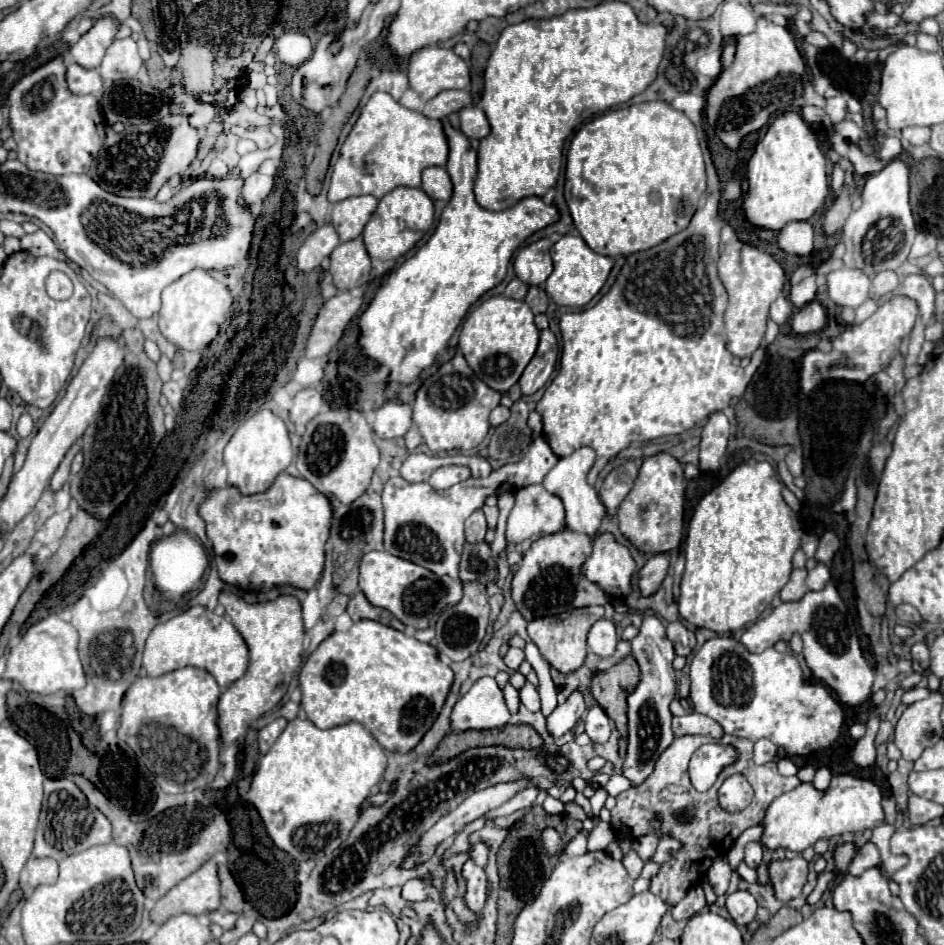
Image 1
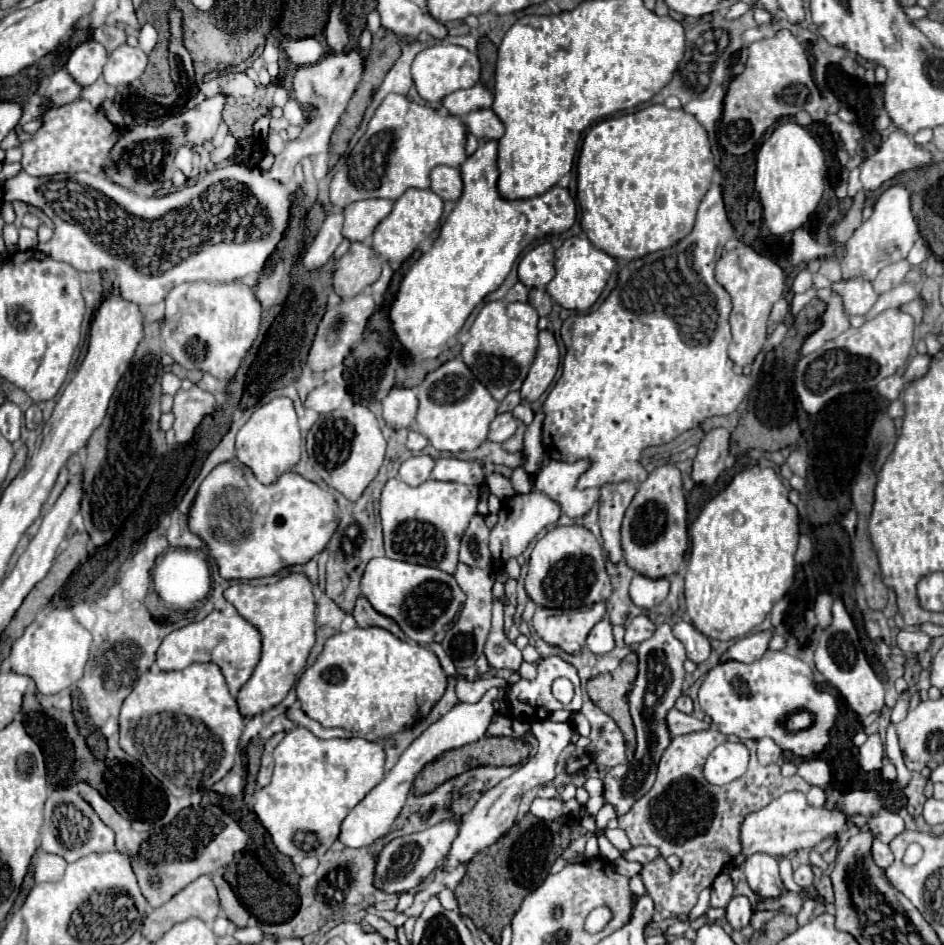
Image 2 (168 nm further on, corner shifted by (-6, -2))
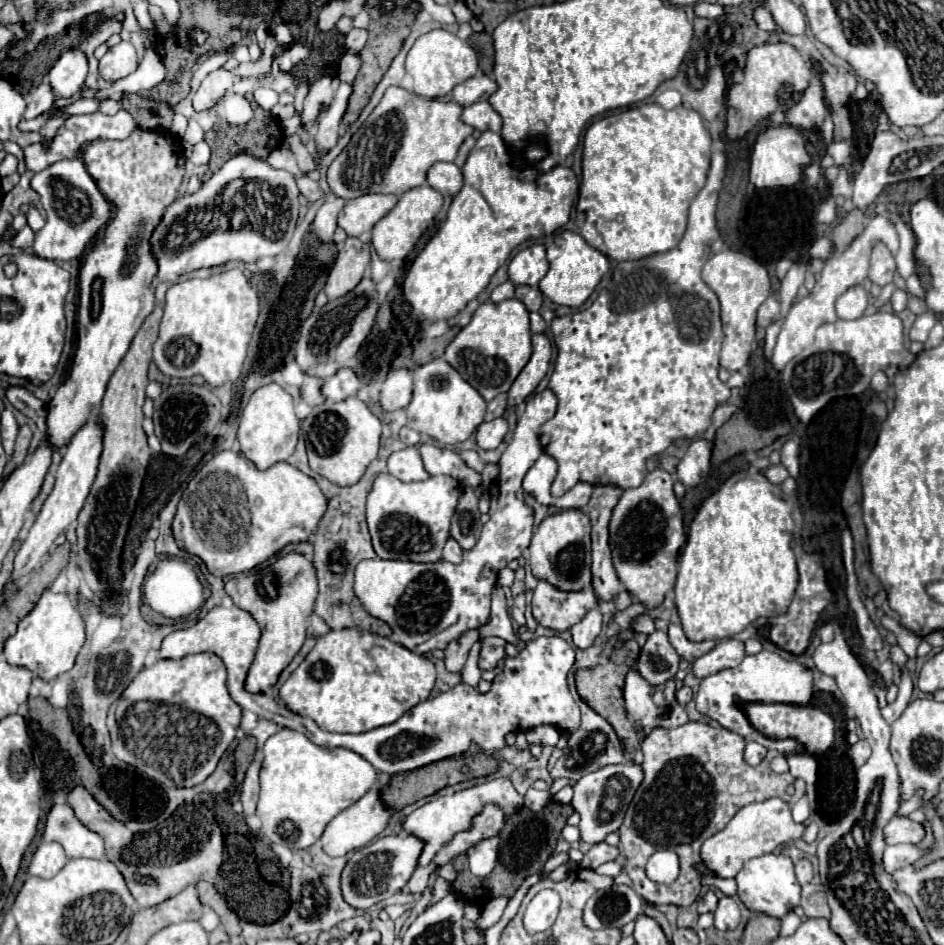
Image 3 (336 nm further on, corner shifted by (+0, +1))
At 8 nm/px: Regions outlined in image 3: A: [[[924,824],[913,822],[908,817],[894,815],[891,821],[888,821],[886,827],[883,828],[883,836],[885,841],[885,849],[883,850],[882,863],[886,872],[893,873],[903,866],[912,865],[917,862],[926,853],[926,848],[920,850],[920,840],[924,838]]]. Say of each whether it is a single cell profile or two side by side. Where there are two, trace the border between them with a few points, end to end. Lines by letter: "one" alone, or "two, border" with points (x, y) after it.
A: two, border (885, 845), (914, 843), (919, 846)

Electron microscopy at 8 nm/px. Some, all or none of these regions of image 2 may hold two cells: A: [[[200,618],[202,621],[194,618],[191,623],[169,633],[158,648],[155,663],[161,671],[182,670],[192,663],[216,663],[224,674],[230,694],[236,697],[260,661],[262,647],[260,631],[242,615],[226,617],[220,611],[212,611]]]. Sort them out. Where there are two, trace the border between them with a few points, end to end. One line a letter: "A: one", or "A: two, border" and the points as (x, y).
A: one

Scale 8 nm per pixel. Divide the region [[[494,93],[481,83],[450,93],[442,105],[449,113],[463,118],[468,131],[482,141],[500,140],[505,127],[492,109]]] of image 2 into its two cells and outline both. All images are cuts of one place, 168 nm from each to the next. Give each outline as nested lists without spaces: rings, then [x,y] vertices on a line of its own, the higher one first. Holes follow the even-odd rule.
[[[479,83],[469,89],[460,89],[450,93],[443,99],[442,105],[449,113],[463,118],[477,109],[492,108],[493,101],[493,91]]]
[[[492,108],[477,109],[463,117],[468,131],[482,141],[500,140],[505,133],[505,127]]]

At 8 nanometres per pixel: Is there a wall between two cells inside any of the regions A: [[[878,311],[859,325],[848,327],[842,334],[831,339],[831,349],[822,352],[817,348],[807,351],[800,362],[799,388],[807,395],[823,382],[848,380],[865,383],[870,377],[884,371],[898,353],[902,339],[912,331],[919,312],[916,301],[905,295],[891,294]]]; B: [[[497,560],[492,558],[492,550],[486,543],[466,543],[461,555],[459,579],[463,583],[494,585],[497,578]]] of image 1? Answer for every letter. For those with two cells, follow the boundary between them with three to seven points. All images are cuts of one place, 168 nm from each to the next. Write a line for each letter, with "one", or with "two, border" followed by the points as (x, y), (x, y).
A: one
B: one

